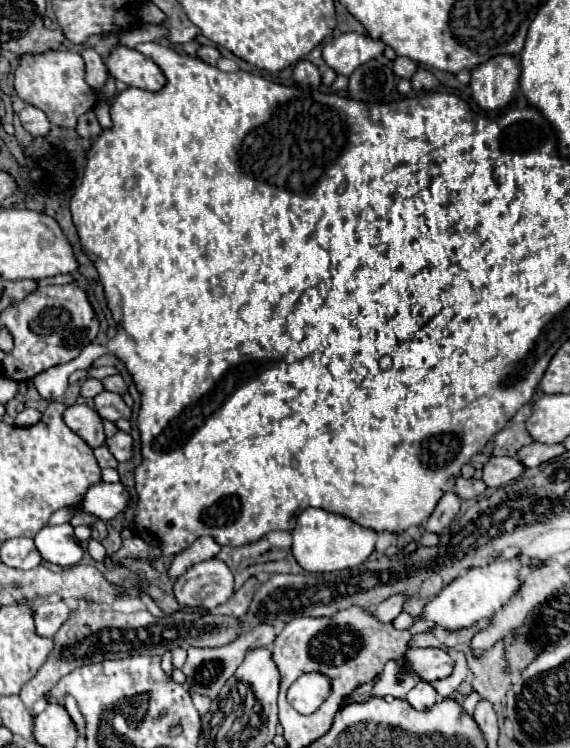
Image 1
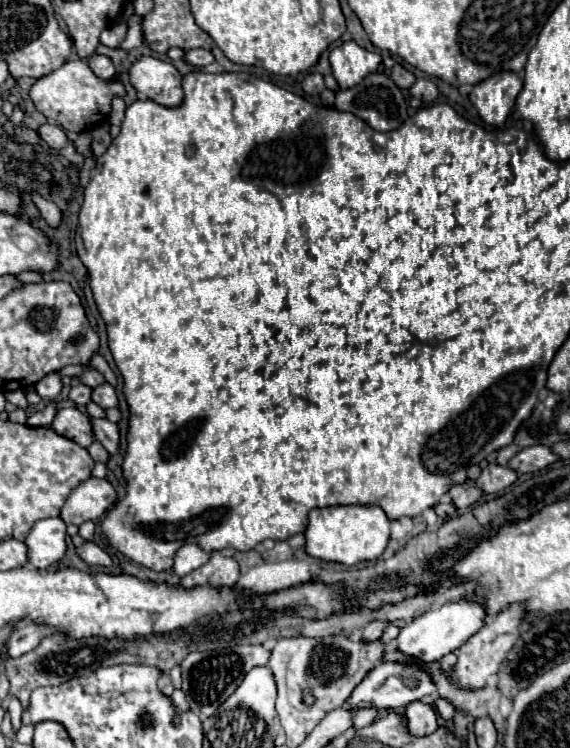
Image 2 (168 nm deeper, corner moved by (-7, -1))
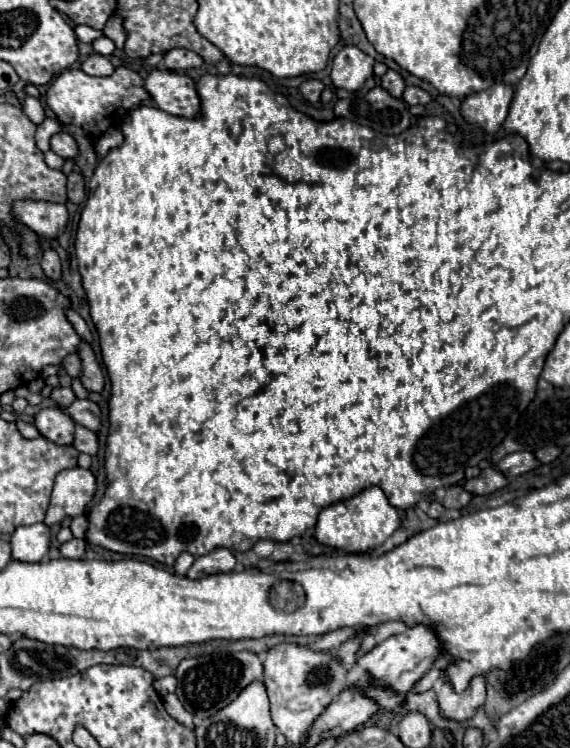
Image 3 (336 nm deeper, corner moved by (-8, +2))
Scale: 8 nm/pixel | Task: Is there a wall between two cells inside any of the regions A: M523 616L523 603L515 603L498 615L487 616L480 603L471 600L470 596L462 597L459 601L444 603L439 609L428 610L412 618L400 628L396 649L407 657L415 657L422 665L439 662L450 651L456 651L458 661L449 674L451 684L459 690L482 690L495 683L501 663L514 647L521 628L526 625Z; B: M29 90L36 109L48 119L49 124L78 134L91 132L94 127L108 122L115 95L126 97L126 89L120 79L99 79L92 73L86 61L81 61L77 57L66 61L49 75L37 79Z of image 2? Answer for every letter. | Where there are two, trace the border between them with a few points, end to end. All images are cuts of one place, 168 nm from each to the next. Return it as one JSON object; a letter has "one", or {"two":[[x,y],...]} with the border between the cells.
{"A":{"two":[[487,616],[481,627],[455,650]]},"B":"one"}

